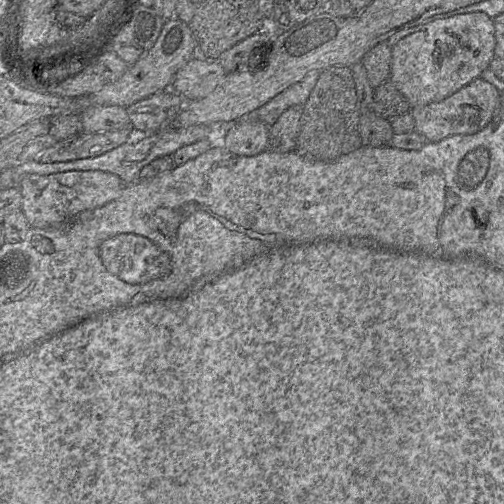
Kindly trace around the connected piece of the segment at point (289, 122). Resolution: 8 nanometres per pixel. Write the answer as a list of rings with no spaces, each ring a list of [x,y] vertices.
[[[292,106],[281,114],[269,128],[266,150],[276,153],[294,150],[301,114],[302,106]]]

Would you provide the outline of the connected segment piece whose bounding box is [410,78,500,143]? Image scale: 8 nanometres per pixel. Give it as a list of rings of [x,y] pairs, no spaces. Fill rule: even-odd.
[[[477,78],[442,101],[411,108],[414,131],[425,136],[427,143],[438,142],[452,135],[473,135],[491,121],[497,107],[500,92],[490,83]]]

